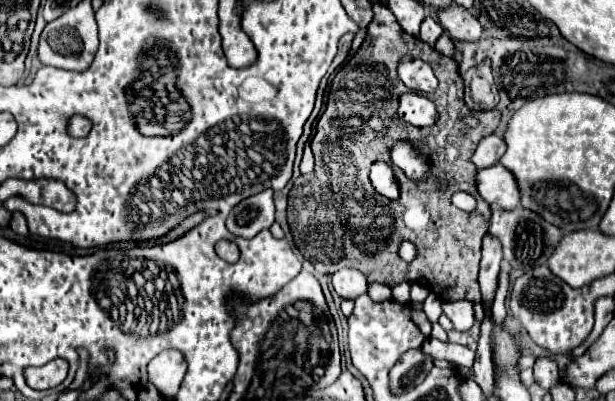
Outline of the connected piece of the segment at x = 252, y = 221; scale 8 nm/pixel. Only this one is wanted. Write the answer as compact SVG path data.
M270 189L240 201L226 219L228 231L244 239L252 239L262 229L268 229L272 223L274 223L274 201Z

